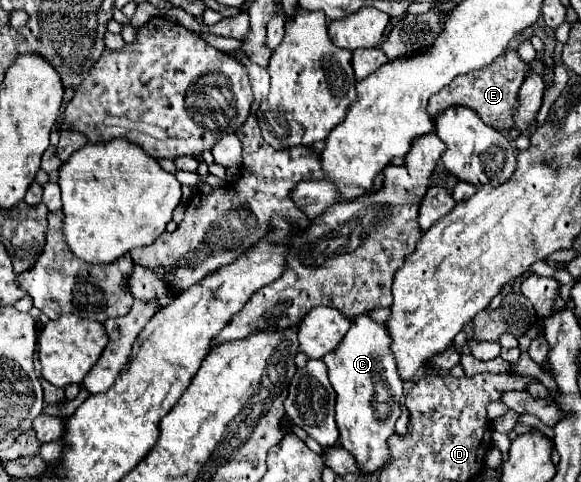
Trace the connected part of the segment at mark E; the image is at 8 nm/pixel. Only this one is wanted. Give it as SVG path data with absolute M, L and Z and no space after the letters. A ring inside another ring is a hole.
M507 49L489 65L489 69L477 69L477 73L465 73L465 77L457 77L457 81L451 81L441 89L441 93L433 95L433 101L429 101L429 117L437 117L443 109L449 109L453 105L469 107L479 113L481 121L485 125L497 129L497 131L509 131L513 129L513 109L517 109L517 89L521 87L521 81L525 81L525 73L529 73L531 65L527 65L517 49Z

